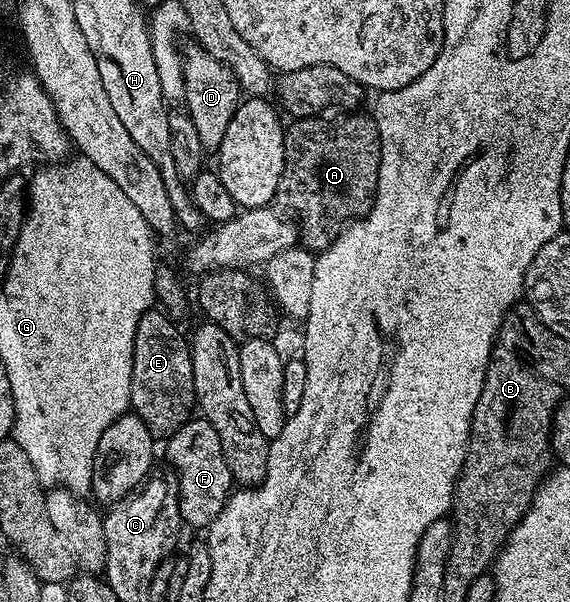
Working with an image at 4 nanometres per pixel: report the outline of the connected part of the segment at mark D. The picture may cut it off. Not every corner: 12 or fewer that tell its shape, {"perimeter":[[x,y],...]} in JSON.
{"perimeter":[[197,44],[182,51],[185,111],[218,151],[239,81]]}

